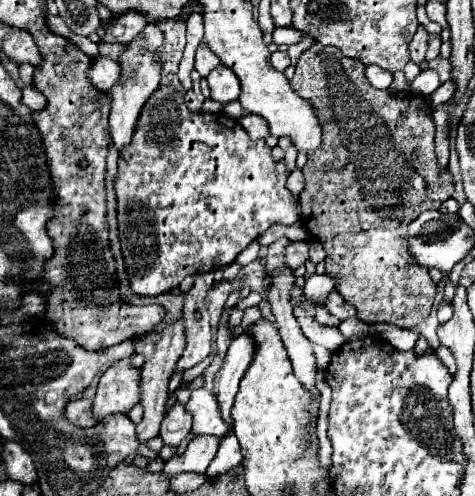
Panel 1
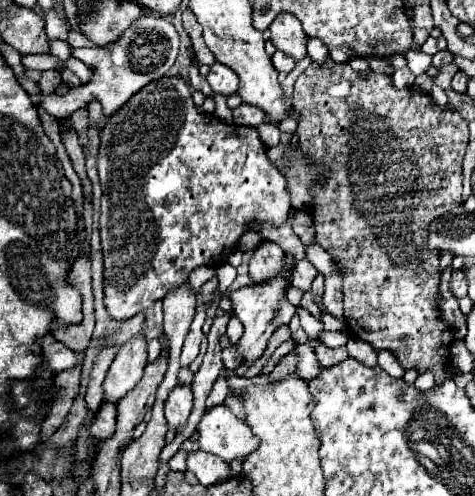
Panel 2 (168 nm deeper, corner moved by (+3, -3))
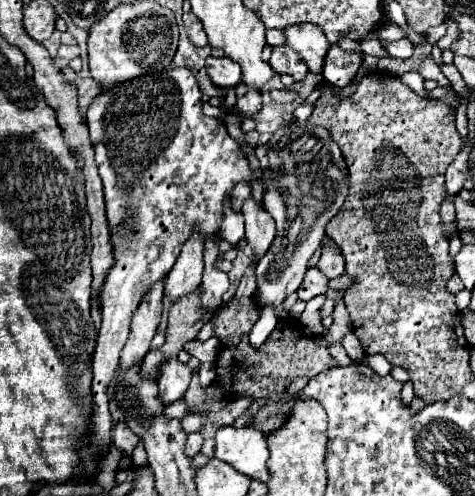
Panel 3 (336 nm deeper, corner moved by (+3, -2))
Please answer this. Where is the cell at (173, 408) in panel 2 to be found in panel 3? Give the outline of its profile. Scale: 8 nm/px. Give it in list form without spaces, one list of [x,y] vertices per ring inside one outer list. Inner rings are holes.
[[[178,358],[168,360],[168,364],[160,368],[160,380],[158,380],[162,402],[172,404],[184,398],[190,378],[192,378],[192,370],[188,368],[188,364],[182,364]]]

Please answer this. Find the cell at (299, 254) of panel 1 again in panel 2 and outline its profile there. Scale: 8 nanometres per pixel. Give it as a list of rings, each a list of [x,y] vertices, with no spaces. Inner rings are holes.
[[[304,257],[304,259],[296,261],[296,265],[292,269],[292,285],[306,291],[306,289],[310,289],[310,283],[314,281],[316,273],[318,273],[316,267]]]

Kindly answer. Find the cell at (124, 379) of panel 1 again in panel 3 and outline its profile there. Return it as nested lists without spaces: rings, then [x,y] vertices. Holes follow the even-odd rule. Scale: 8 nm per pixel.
[[[160,280],[160,284],[154,284],[154,288],[148,288],[148,296],[144,296],[140,308],[136,308],[130,324],[130,336],[120,356],[120,364],[124,368],[130,368],[134,362],[140,362],[150,350],[150,342],[160,324],[162,296],[164,280]]]

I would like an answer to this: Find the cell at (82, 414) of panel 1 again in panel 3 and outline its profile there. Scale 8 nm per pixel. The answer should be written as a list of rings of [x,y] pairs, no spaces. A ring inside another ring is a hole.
[[[118,424],[116,428],[112,428],[112,442],[118,448],[122,448],[126,456],[132,456],[132,452],[138,446],[140,438],[134,432],[130,432],[130,428],[124,428],[124,424]]]

